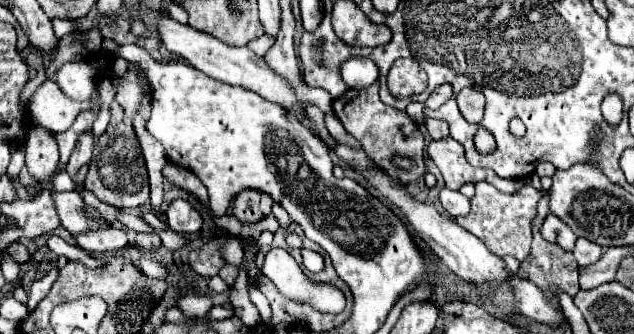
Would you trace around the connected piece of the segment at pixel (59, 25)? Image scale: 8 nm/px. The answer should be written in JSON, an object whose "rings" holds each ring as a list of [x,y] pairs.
{"rings":[[[59,18],[52,19],[52,25],[56,36],[60,39],[65,34],[76,30],[76,21],[62,20]]]}

